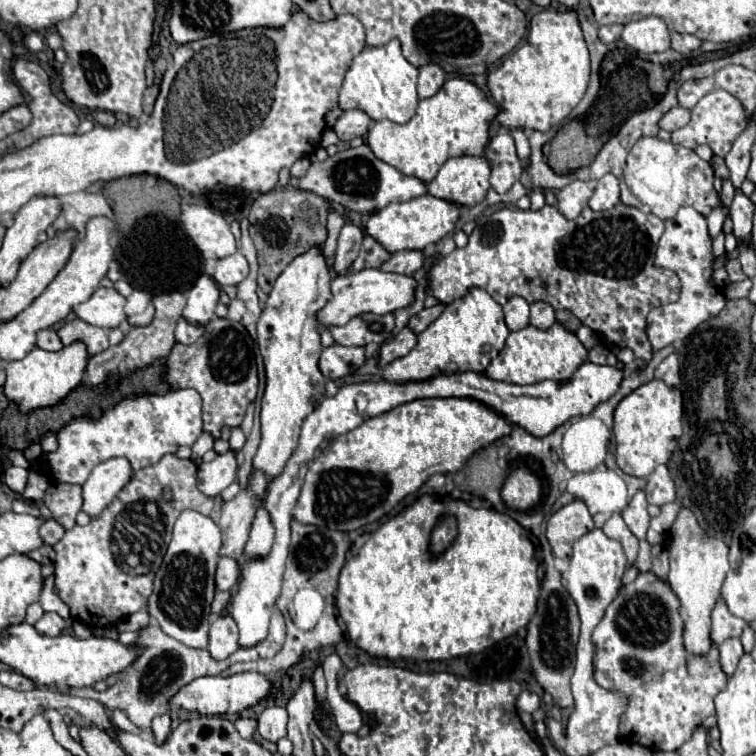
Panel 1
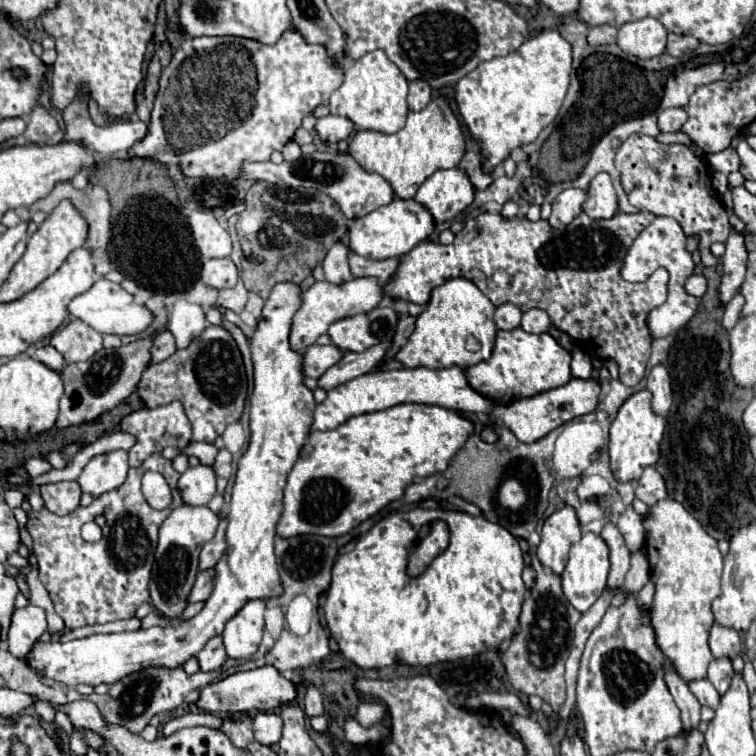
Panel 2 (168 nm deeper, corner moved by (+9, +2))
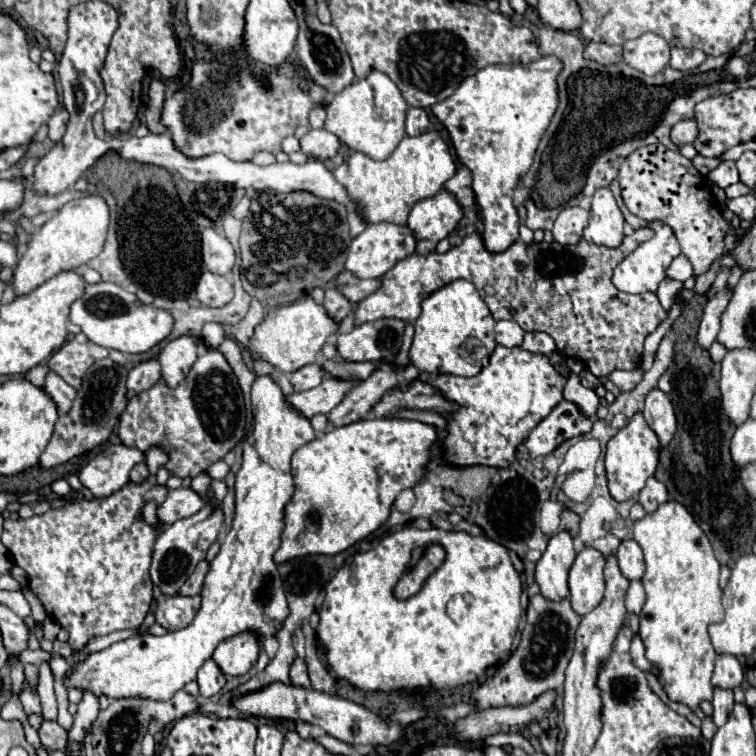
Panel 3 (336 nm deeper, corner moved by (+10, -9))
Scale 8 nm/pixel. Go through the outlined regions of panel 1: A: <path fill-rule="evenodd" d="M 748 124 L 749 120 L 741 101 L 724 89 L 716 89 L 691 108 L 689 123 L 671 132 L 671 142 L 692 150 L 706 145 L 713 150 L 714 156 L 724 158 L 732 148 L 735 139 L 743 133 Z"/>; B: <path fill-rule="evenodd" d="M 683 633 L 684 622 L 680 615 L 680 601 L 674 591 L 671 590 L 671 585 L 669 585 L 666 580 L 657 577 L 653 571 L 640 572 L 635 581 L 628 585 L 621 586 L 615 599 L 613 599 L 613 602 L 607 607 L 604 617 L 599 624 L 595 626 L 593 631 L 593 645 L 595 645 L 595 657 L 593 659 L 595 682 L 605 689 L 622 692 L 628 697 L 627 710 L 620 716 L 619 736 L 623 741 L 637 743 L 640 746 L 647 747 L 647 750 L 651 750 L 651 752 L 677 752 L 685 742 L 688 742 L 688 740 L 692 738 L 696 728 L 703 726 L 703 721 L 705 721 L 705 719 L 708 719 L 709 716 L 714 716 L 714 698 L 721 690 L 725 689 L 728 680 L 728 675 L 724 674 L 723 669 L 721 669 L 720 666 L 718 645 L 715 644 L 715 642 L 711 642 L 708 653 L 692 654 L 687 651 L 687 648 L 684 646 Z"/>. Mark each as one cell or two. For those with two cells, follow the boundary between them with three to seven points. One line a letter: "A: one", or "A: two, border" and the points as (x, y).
A: one
B: one

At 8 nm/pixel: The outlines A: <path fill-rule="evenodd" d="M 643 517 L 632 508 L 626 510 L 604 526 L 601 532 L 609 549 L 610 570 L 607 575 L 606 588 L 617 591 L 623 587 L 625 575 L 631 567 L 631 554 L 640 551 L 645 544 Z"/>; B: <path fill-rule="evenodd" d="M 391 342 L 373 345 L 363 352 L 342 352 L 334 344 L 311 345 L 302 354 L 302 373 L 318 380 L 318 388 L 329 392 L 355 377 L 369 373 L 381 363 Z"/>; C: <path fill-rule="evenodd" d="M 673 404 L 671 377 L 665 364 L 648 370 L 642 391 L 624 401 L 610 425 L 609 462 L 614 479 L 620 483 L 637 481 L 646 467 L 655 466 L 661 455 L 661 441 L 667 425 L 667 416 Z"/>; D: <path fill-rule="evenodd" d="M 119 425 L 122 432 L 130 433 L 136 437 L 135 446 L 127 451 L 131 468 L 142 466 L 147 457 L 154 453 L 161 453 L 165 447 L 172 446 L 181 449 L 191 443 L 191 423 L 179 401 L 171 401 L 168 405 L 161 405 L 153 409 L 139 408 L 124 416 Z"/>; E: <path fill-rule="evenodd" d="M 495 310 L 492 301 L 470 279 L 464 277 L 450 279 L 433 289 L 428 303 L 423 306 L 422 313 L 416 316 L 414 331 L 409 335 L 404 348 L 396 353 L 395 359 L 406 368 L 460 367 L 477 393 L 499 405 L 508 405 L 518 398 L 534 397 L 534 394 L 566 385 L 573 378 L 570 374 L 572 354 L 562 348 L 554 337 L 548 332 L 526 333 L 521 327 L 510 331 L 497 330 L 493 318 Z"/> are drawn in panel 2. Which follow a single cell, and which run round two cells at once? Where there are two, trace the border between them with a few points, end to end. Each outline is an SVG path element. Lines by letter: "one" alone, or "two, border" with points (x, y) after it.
A: two, border (615, 521), (614, 524), (630, 554)
B: two, border (343, 352), (341, 357), (318, 379)
C: two, border (644, 388), (651, 394), (650, 407), (665, 419)
D: one
E: two, border (497, 330), (490, 355), (484, 361), (472, 364), (464, 370)

